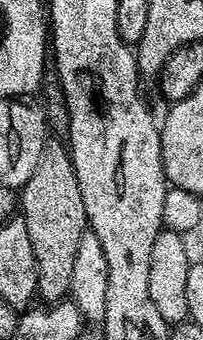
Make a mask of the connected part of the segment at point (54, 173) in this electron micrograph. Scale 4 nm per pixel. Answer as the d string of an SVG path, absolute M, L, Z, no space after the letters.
M46 140L31 179L19 190L19 213L25 219L27 235L31 235L31 251L35 251L37 297L45 303L68 298L79 239L87 232L87 222L83 195L79 195L79 179L75 179L75 167L64 140Z

